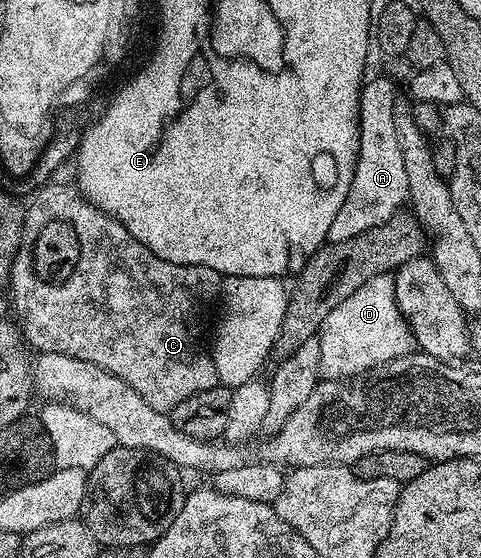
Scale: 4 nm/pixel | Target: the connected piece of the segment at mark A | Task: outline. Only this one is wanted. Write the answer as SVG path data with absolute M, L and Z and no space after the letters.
M376 76L367 81L362 89L363 95L376 96L372 101L360 106L360 145L354 178L350 182L350 194L346 194L346 202L342 202L342 210L334 218L330 226L328 240L331 243L346 242L366 230L381 228L386 221L405 207L408 199L408 183L406 182L406 162L402 162L402 146L398 146L398 134L394 130L392 108L380 96L392 96L396 88L388 76Z

